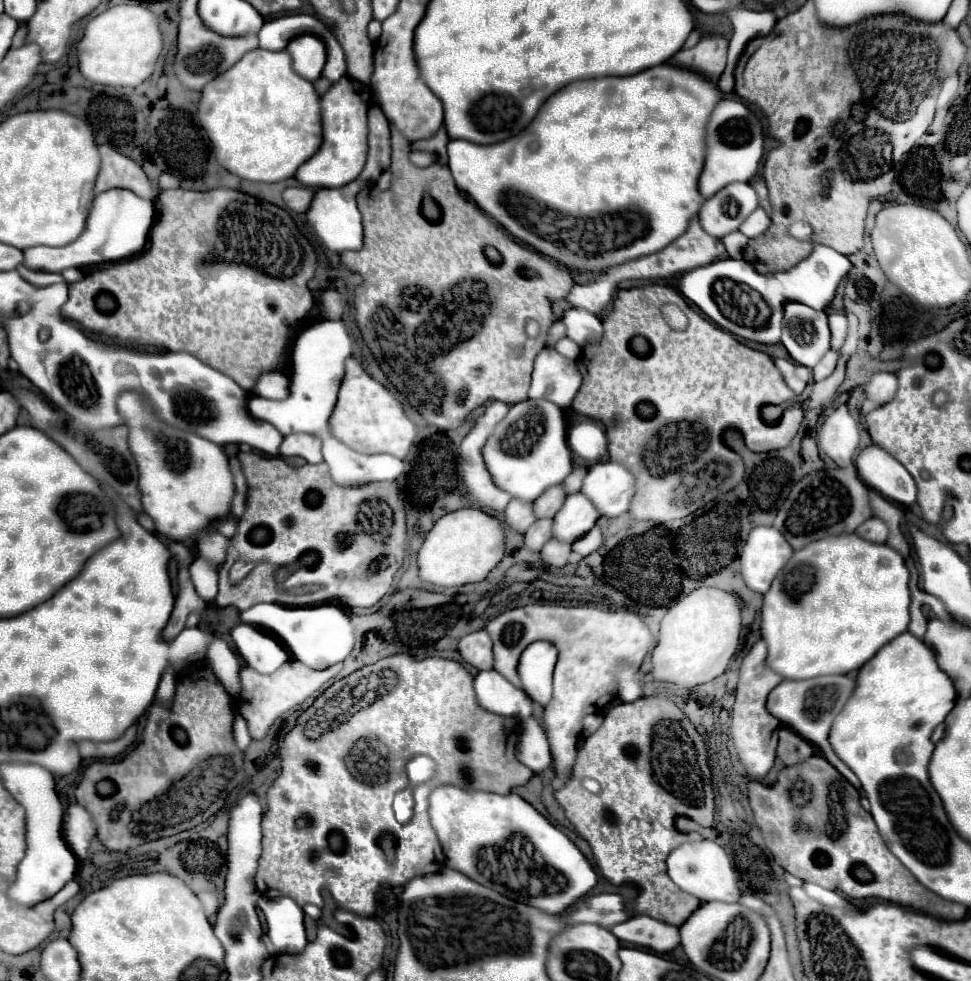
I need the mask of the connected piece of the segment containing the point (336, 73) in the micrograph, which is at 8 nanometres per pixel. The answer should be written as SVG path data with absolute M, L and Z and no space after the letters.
M327 37L325 45L327 45L327 65L323 69L323 75L331 81L339 81L343 77L343 49L337 41L327 41Z

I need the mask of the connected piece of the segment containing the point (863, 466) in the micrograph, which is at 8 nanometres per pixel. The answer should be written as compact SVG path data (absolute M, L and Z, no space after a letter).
M871 445L855 459L859 477L883 497L905 507L917 501L917 485L911 473L885 449Z

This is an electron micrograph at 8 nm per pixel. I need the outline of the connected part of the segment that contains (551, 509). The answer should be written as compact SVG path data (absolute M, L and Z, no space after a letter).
M553 485L553 487L549 487L549 489L547 489L541 497L537 497L537 501L535 501L535 513L537 513L537 517L539 517L539 519L543 519L543 517L553 517L553 515L561 509L565 497L567 497L567 493L565 493L563 485Z

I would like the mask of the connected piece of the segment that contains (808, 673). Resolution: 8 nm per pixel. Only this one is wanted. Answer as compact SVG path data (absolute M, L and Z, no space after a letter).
M841 533L813 541L805 549L795 551L765 593L761 635L769 645L769 665L785 679L811 679L857 671L883 645L907 631L909 603L909 569L905 559L887 543L871 543L857 533Z

